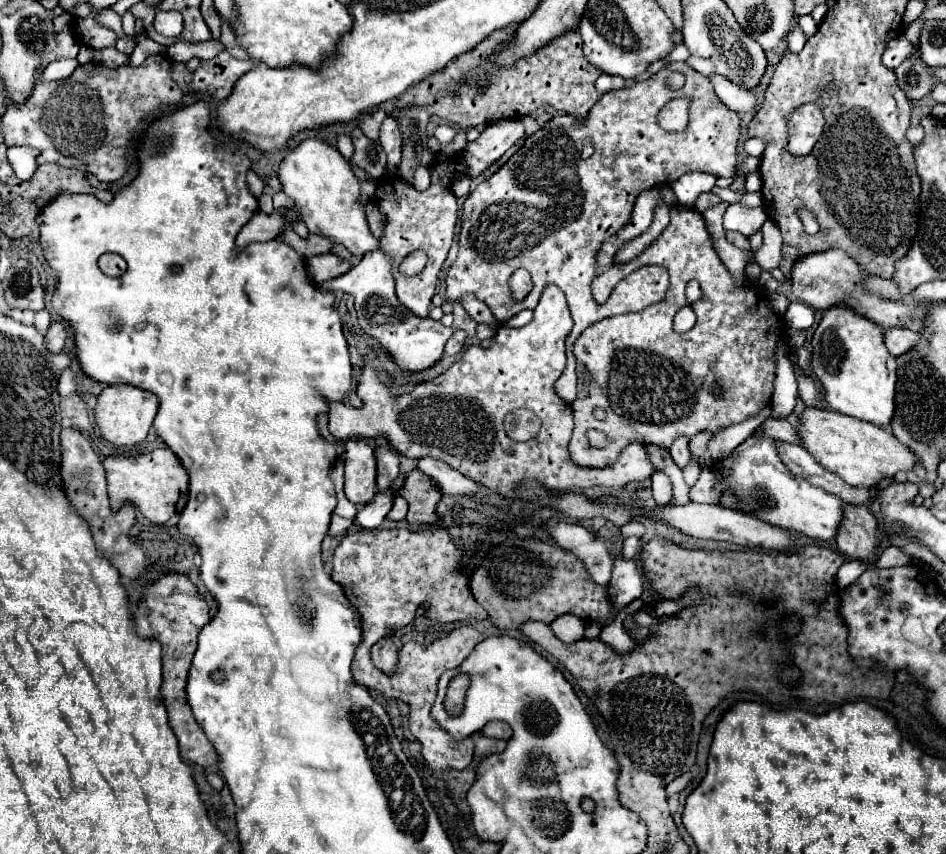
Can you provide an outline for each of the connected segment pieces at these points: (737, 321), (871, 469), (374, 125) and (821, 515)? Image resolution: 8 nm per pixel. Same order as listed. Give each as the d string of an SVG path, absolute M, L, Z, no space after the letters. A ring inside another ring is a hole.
M674 205L670 213L670 225L664 229L664 233L634 261L628 261L618 267L610 267L602 271L596 281L592 281L592 293L598 303L606 303L610 297L610 291L616 287L620 279L630 275L632 271L646 267L646 265L662 265L668 269L670 275L670 287L666 293L666 299L662 303L650 305L640 313L630 315L618 315L608 317L602 321L596 321L590 325L574 343L574 355L580 363L586 365L592 381L590 381L590 395L584 399L584 403L590 403L590 407L580 407L580 399L572 403L574 409L574 433L570 441L570 459L580 467L604 467L612 465L624 447L632 443L640 445L658 445L662 449L668 449L678 437L692 439L700 431L710 431L712 435L722 431L724 427L742 423L748 417L754 417L760 413L772 397L774 391L774 371L776 371L776 345L778 339L786 339L786 323L778 319L778 313L770 307L766 295L758 285L738 285L732 273L724 267L720 261L712 237L706 229L704 217L690 207ZM690 279L696 279L700 283L702 297L694 303L688 303L686 299L686 283ZM690 305L696 313L696 325L688 333L676 333L672 327L674 315ZM722 387L722 391L716 395L714 389ZM602 407L606 411L606 419L598 421L594 417L594 409ZM580 409L590 409L588 413L582 413L586 417L584 431L598 429L604 431L610 437L610 449L592 451L586 435L580 435Z
M806 407L798 431L804 449L808 449L808 453L812 453L816 461L820 461L820 465L826 465L826 469L832 469L834 473L840 473L840 477L844 477L844 481L848 481L848 485L854 487L872 489L882 479L892 477L898 471L910 473L916 465L914 453L904 443L900 443L890 429L858 421L836 411Z
M374 111L360 121L360 129L364 131L364 135L368 135L372 141L376 141L380 137L380 125L384 119L386 119L384 111Z
M752 435L724 461L716 463L714 467L704 467L700 479L690 489L690 499L694 503L720 503L720 493L726 489L736 491L748 513L754 513L768 523L776 523L778 527L798 531L812 539L836 539L844 519L846 503L838 495L808 483L804 477L792 475L780 459L776 439L768 435Z

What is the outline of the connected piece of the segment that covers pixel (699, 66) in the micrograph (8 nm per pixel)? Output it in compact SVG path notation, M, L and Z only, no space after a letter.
M690 56L686 61L692 69L696 69L698 73L702 73L704 77L712 77L712 75L716 75L716 69L714 69L714 64L711 59L704 59L697 56Z

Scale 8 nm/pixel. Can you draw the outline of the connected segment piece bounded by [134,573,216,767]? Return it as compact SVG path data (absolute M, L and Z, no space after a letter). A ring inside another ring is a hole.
M166 575L158 579L154 585L150 585L138 603L136 611L136 631L144 637L154 637L162 643L162 665L164 665L164 683L162 683L162 697L168 707L168 719L170 725L178 737L180 743L180 755L186 761L194 761L202 767L214 767L216 765L216 753L206 739L204 731L194 719L194 713L186 701L186 679L192 665L192 657L198 645L198 633L200 629L210 621L208 605L202 599L202 595L196 591L196 587L190 583L186 575Z

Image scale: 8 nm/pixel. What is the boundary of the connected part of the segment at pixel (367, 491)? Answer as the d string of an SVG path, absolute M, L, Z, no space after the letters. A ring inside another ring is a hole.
M362 439L346 441L344 459L346 497L356 505L366 505L376 495L376 455Z

